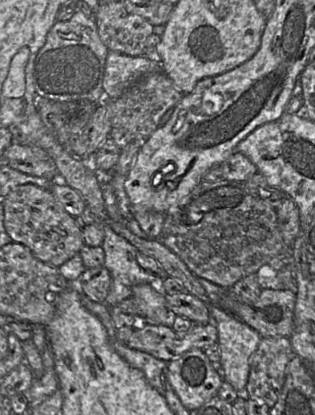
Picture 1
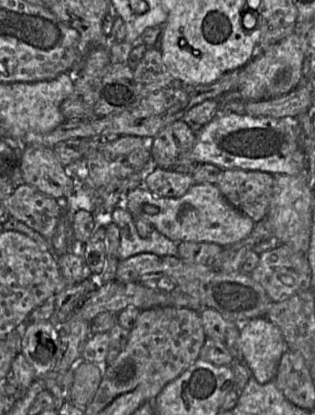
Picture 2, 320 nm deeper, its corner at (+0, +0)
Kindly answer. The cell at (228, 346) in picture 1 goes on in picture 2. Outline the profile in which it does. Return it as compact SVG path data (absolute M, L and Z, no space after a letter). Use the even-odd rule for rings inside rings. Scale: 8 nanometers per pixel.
M266 317L254 318L238 326L240 330L239 349L242 354L242 361L251 370L259 383L264 384L273 380L280 359L288 348L281 329Z

